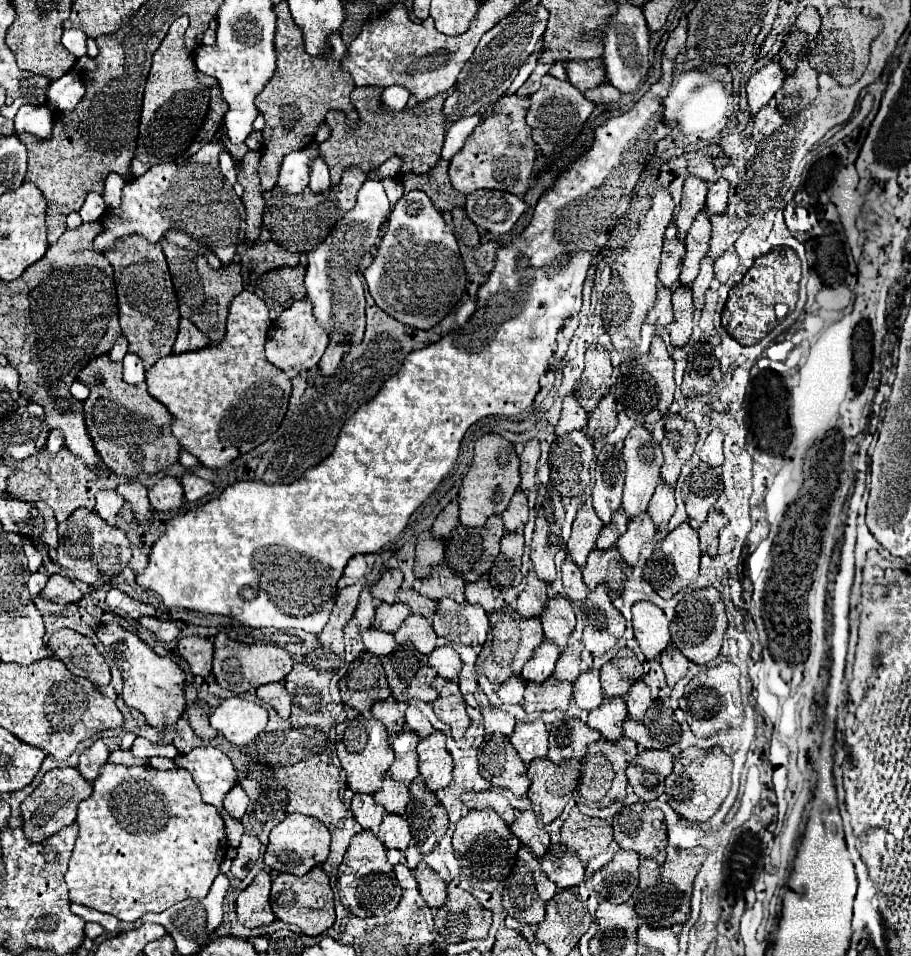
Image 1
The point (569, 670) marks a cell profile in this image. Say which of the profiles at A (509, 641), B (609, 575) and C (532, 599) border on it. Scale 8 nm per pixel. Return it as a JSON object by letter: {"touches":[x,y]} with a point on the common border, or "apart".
{"A":"apart","B":"apart","C":"apart"}

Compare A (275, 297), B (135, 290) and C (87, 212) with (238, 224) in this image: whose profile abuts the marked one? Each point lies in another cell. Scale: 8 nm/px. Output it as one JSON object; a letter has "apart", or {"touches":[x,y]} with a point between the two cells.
{"A":"apart","B":{"touches":[132,235]},"C":{"touches":[102,213]}}

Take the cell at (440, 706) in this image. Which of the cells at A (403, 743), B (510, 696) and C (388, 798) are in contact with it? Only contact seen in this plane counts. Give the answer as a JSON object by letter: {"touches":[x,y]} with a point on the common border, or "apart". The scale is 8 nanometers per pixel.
{"A":"apart","B":"apart","C":"apart"}

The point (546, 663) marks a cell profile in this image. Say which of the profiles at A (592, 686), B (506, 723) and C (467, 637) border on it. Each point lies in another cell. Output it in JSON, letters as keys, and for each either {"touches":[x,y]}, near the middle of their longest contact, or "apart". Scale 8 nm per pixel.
{"A":"apart","B":"apart","C":"apart"}

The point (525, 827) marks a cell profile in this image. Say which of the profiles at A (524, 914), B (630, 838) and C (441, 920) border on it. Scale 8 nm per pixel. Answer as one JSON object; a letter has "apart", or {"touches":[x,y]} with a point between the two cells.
{"A":{"touches":[531,851]},"B":"apart","C":"apart"}

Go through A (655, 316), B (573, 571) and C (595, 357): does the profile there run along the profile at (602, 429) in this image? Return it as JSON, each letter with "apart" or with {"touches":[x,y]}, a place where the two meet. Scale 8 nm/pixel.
{"A":"apart","B":"apart","C":{"touches":[599,402]}}

